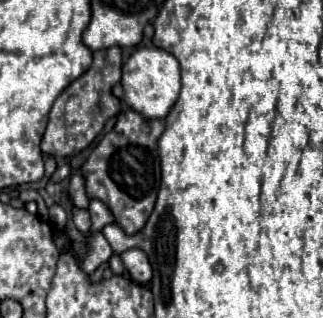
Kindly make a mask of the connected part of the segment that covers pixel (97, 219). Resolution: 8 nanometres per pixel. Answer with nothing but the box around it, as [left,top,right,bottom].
[88,199,114,231]

